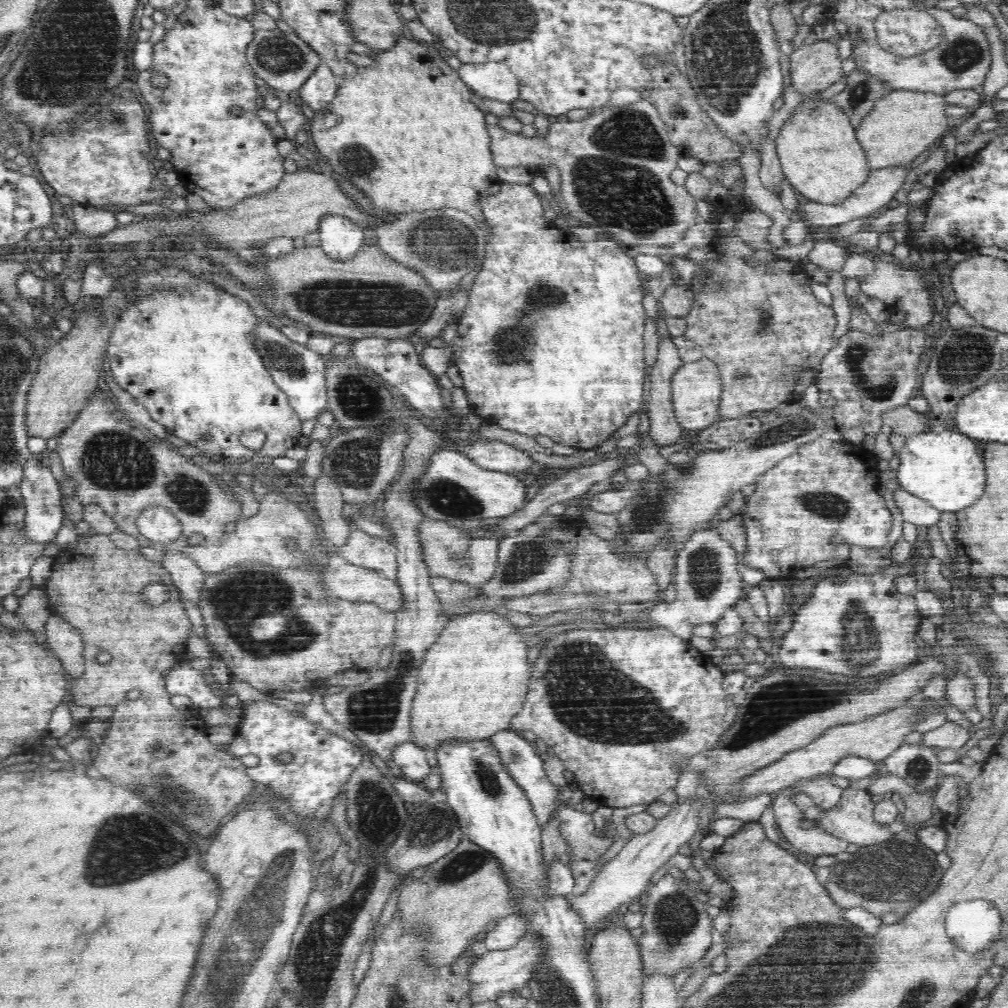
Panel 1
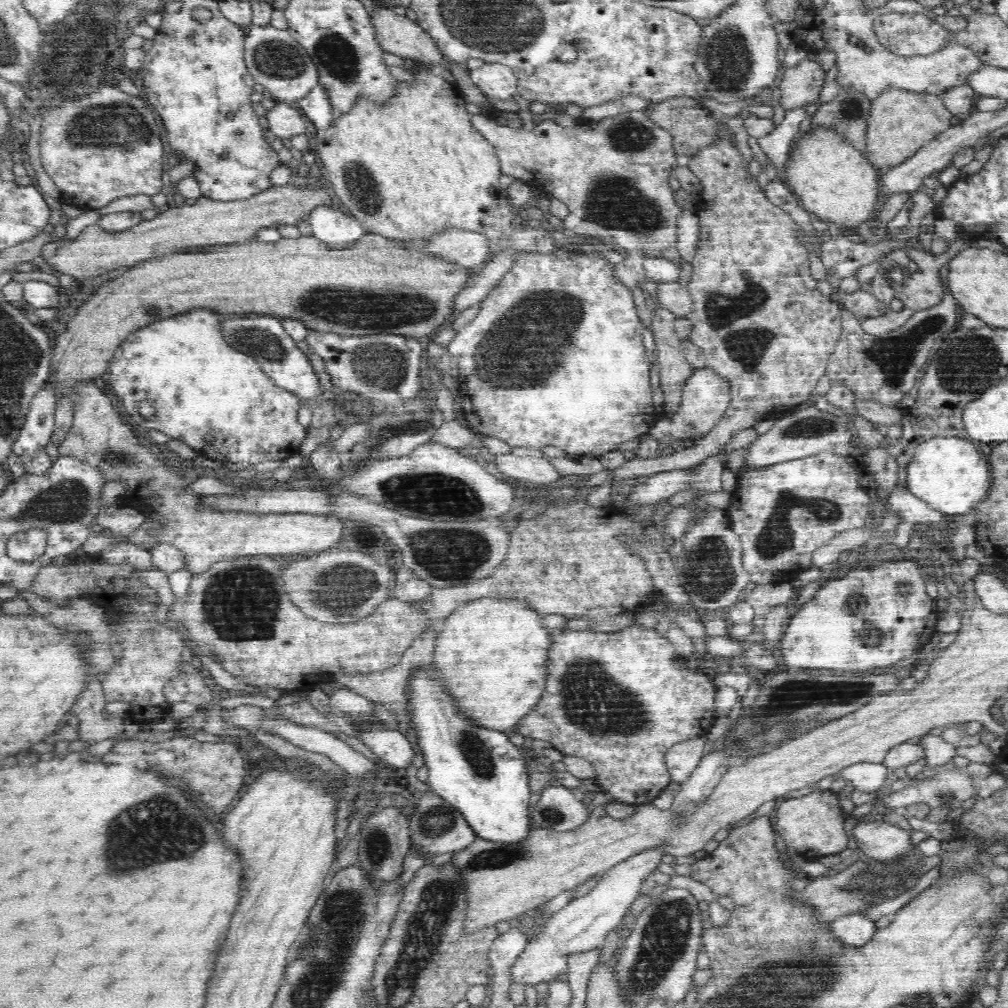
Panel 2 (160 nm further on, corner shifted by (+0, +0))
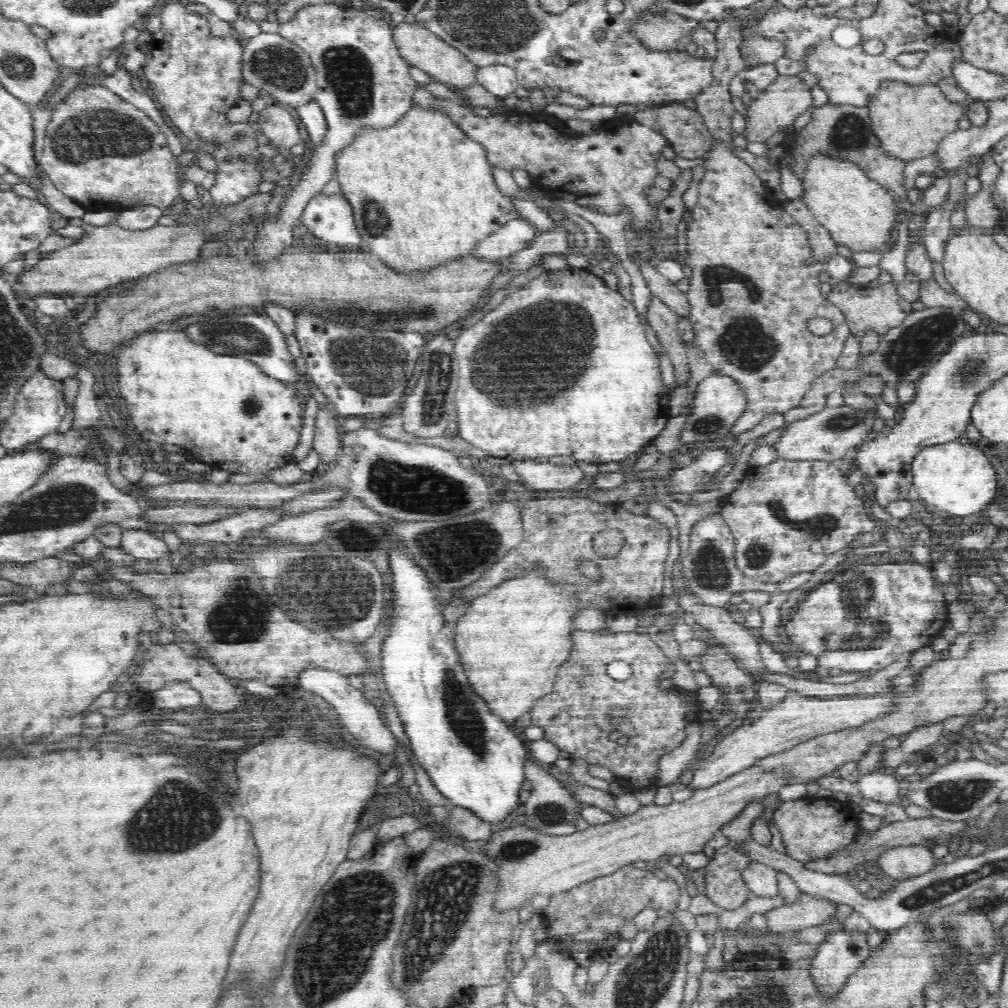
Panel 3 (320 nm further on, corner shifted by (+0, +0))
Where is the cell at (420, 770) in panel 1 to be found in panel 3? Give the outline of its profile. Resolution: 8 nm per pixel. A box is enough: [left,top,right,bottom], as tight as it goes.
[298,666,398,754]

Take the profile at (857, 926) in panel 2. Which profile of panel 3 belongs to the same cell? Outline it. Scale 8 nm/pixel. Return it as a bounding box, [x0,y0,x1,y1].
[814,931,871,992]

